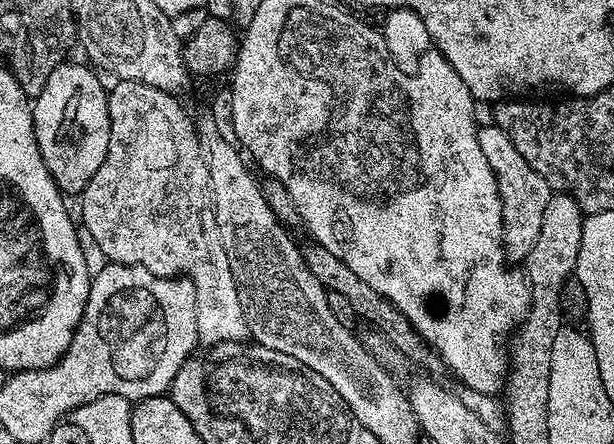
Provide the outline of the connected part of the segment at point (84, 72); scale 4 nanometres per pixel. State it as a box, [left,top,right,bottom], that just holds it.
[33,61,108,193]

